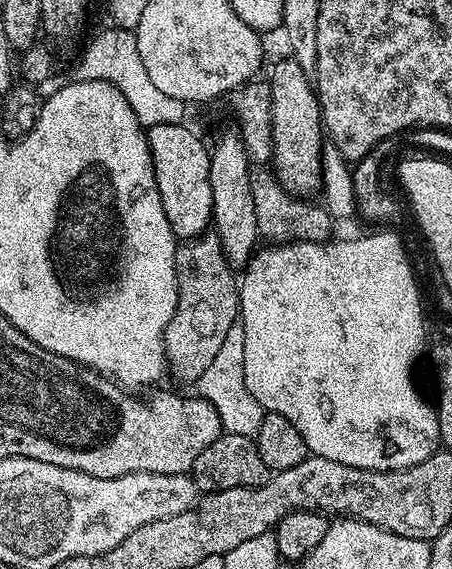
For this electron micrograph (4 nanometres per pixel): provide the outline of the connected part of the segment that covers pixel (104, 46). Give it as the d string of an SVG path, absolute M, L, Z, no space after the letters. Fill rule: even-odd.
M108 26L108 29L96 35L87 46L73 74L70 74L70 78L73 82L91 82L100 79L102 82L111 83L132 105L133 111L136 112L136 116L142 122L143 127L149 128L156 124L183 123L186 120L187 105L176 100L174 96L165 95L149 79L144 63L141 62L140 48L137 47L133 30Z

